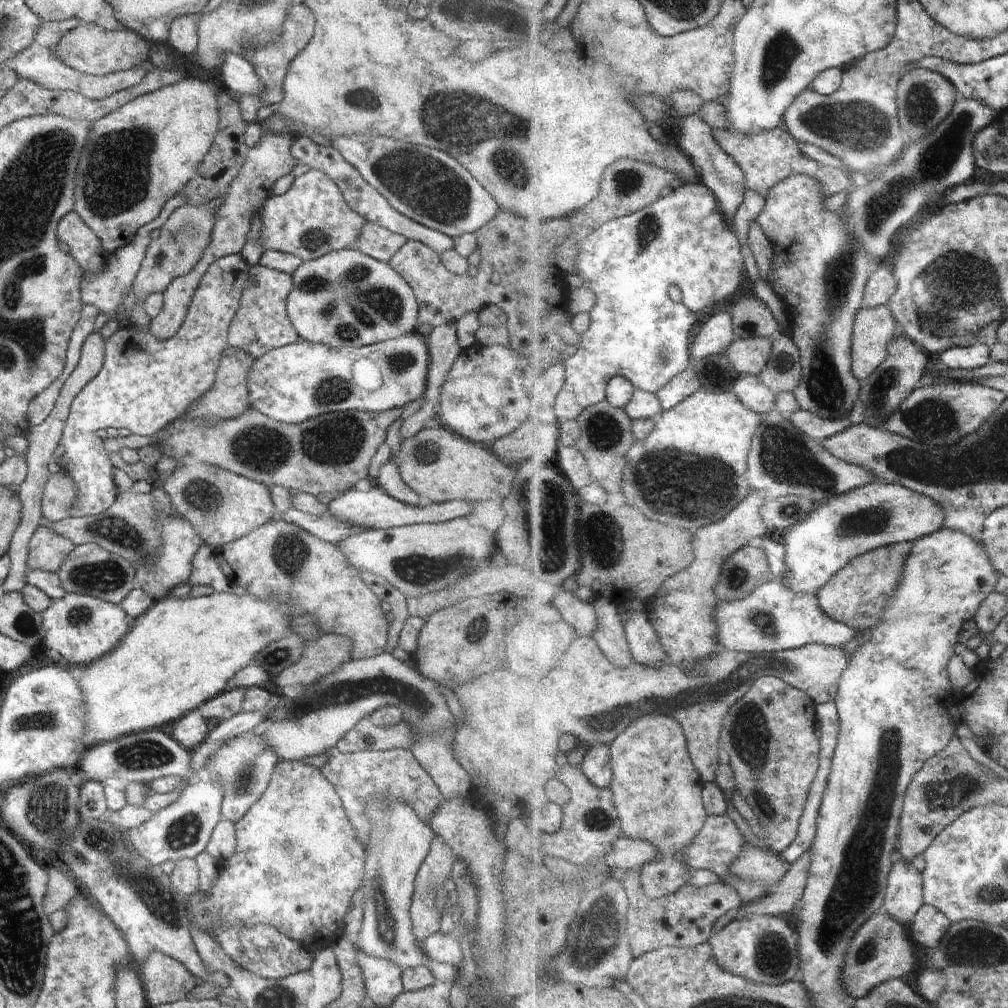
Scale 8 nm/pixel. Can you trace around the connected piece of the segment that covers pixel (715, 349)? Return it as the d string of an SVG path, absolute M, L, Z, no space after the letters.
M731 310L720 312L711 317L706 326L702 327L692 351L697 360L712 354L722 355L722 352L731 347L735 340L734 318Z

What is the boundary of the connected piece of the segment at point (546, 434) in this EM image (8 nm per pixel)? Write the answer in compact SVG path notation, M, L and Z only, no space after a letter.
M524 422L514 434L496 440L492 450L508 464L524 460L550 460L558 452L560 428L544 422Z

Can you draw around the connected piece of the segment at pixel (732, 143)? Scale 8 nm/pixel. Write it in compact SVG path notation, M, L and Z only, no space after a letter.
M785 126L762 132L762 134L742 134L738 130L726 128L716 130L716 136L720 145L742 166L746 174L747 189L760 192L760 196L768 198L768 194L778 184L792 176L812 175L822 184L822 190L826 192L826 196L828 196L828 192L832 192L832 197L826 200L826 206L832 212L841 209L845 204L845 193L842 190L846 190L850 186L850 178L848 178L850 171L846 167L825 166L806 156L802 151L803 144L800 144Z

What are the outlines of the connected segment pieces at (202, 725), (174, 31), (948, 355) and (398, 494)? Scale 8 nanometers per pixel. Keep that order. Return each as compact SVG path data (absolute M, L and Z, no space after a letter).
M197 710L188 712L183 718L171 724L171 737L188 751L198 748L209 736L207 721Z
M200 15L180 16L169 28L168 44L180 53L180 57L192 56L197 50L196 24Z
M985 343L970 347L954 347L939 356L939 362L952 371L975 371L993 362L992 348Z
M386 460L380 466L380 476L377 478L379 487L383 489L389 496L396 498L404 504L426 506L431 503L428 498L416 494L412 488L408 487L400 477L400 472L396 468L394 461Z

